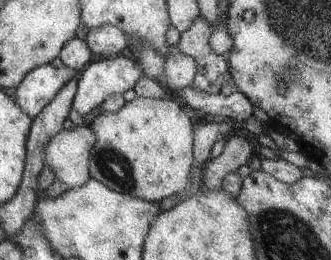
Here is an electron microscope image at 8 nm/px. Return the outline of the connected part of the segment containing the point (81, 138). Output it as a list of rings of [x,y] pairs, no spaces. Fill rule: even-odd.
[[[74,126],[62,130],[50,146],[46,146],[46,166],[52,166],[58,180],[80,188],[90,180],[90,152],[96,144],[96,134],[90,126]]]

